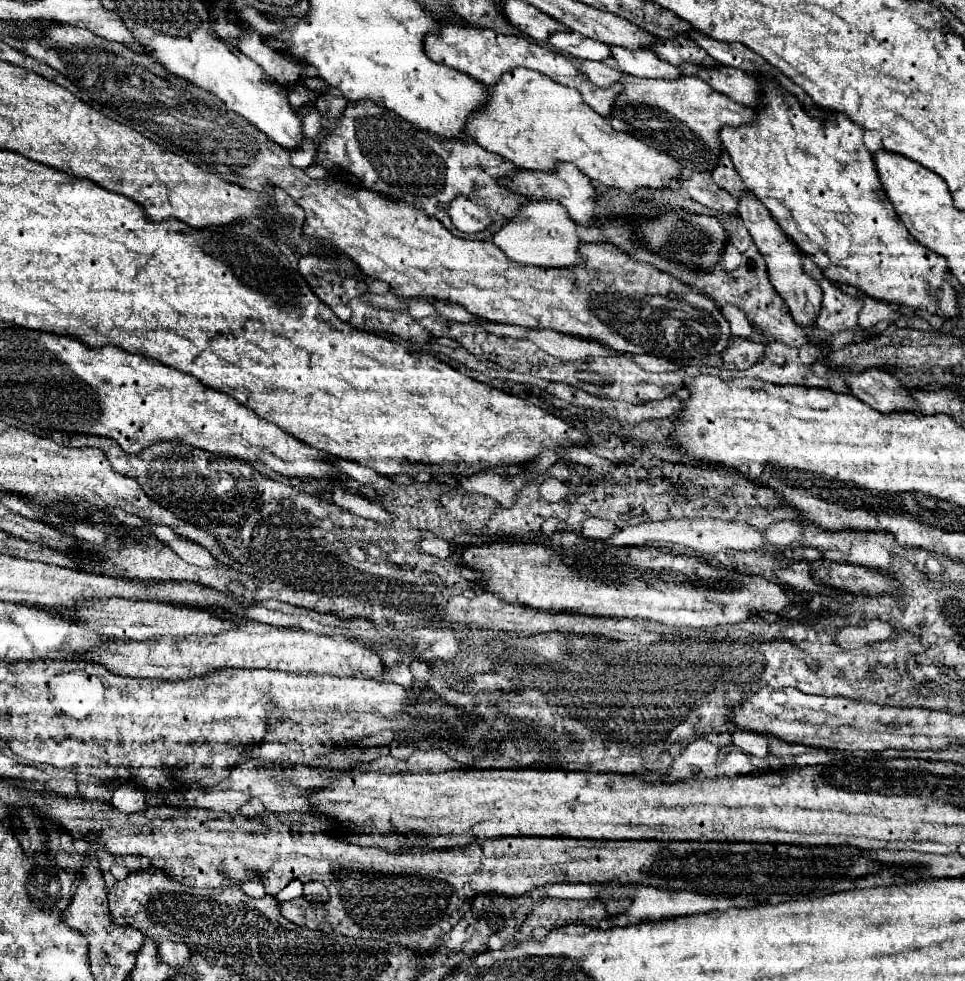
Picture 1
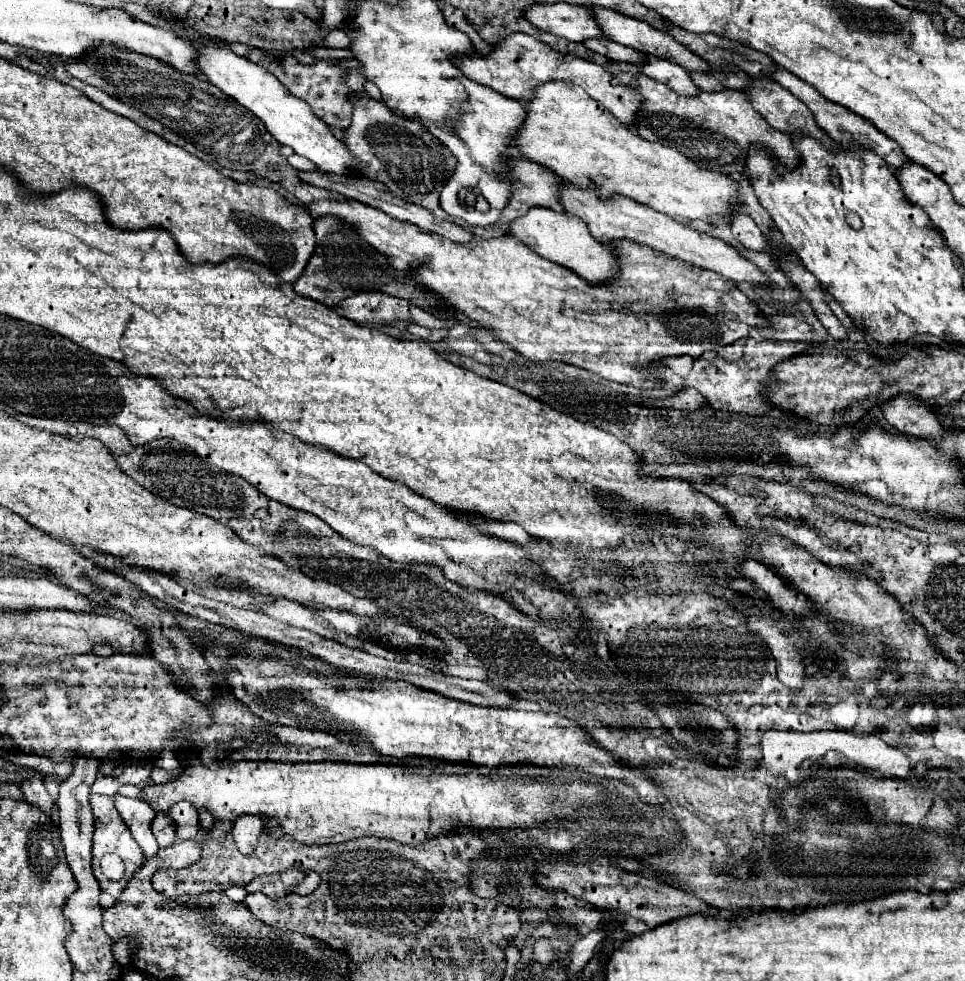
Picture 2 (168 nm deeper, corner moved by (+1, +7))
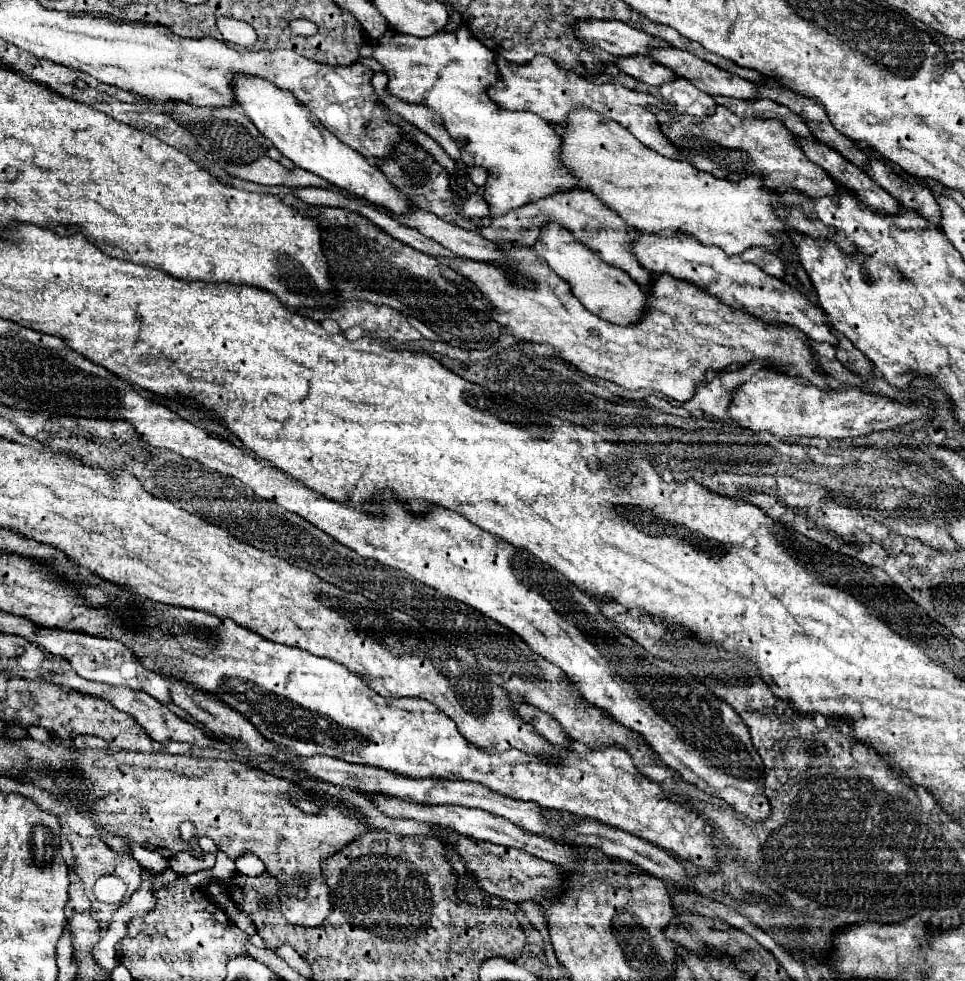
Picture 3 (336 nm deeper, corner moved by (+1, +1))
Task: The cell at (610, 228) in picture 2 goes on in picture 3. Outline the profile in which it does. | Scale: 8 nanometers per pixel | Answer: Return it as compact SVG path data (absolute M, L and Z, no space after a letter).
M636 232L630 248L640 264L656 274L668 272L678 280L690 280L698 288L712 292L712 296L716 296L718 300L750 312L764 322L788 324L802 330L816 342L828 342L834 346L838 344L828 328L828 318L820 306L812 304L798 288L762 272L756 264L744 262L740 256L726 256L722 248L698 244L694 236L654 236L654 232Z

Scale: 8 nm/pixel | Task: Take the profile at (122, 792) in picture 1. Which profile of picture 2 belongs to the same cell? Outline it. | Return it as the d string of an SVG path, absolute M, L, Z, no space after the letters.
M116 794L114 800L122 822L126 822L126 826L130 828L130 834L136 840L136 844L142 848L144 858L146 860L154 858L158 854L158 844L150 830L150 824L154 820L154 810L150 810L150 806L146 806L146 802L138 798L126 798L122 794Z

